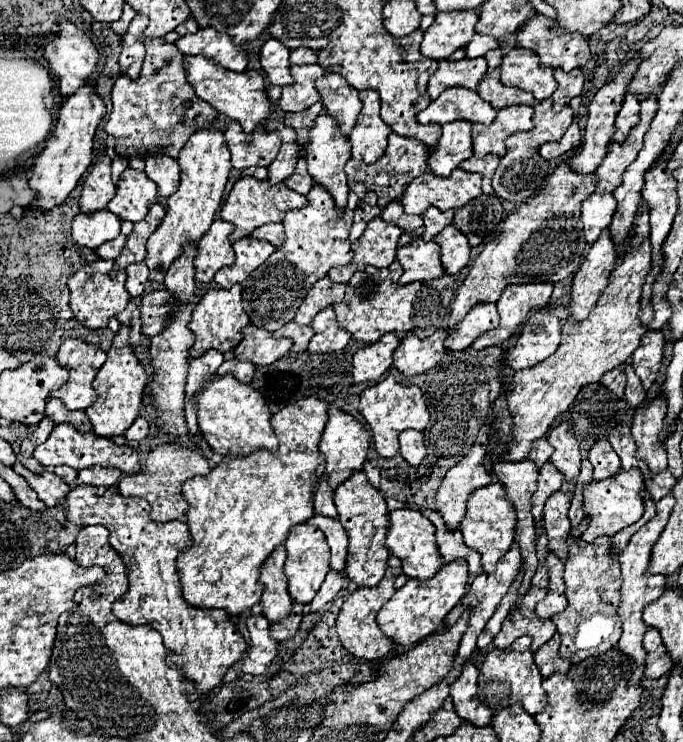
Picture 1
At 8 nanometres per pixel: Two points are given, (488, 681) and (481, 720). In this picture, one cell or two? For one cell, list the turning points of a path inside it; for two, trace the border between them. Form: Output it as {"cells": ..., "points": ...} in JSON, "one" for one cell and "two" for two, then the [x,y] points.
{"cells":"two","points":[[479,666],[476,697],[480,703],[490,708],[492,713],[494,713]]}

